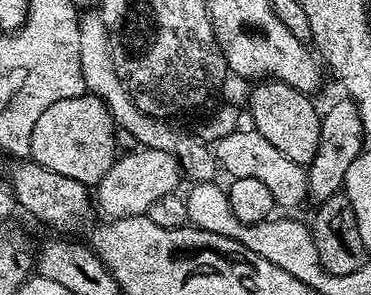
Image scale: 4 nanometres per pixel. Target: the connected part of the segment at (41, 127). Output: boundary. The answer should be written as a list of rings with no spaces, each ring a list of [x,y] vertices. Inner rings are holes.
[[[91,94],[72,97],[52,104],[40,115],[29,136],[28,154],[36,164],[46,166],[47,169],[54,170],[55,173],[62,174],[64,177],[74,178],[75,181],[95,186],[100,183],[116,159],[114,148],[115,146],[117,148],[118,142],[116,136],[114,140],[114,134],[116,135],[116,127],[112,115],[101,99]]]

